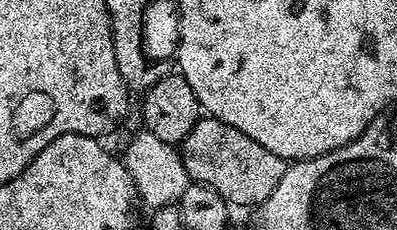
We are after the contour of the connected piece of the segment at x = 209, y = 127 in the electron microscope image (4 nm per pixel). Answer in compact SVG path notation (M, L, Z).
M212 117L199 120L195 129L191 129L191 133L187 133L185 140L179 144L179 150L190 180L215 189L215 193L223 196L225 202L234 208L260 207L271 193L275 193L275 185L283 181L287 166L286 160L271 153L271 149L263 149L259 141L251 141L251 137L235 129L235 125L227 125Z

